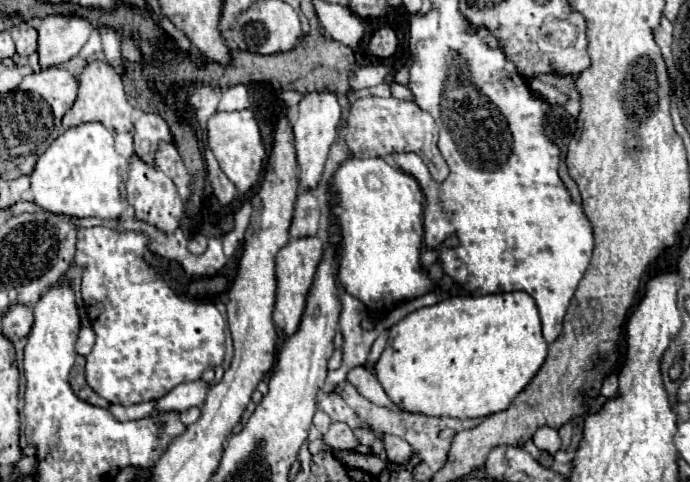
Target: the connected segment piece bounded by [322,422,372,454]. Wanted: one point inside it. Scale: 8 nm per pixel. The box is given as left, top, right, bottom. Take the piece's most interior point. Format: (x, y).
(339, 436)

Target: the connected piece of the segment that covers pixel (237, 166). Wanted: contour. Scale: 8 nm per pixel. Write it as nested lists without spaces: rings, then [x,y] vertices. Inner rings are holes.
[[[236,110],[236,112],[214,112],[206,124],[208,146],[220,162],[222,172],[236,184],[240,194],[246,194],[260,178],[262,158],[266,156],[266,148],[262,144],[262,134],[252,110]]]

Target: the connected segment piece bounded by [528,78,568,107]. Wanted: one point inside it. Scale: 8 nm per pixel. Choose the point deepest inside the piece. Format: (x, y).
(549, 92)

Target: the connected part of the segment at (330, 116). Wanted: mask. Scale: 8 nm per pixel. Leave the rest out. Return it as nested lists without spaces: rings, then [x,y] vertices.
[[[312,92],[298,104],[298,118],[292,124],[294,134],[294,148],[296,148],[296,162],[300,168],[300,186],[304,190],[312,190],[318,186],[328,150],[336,138],[336,126],[340,120],[340,104],[338,96],[330,92]]]

